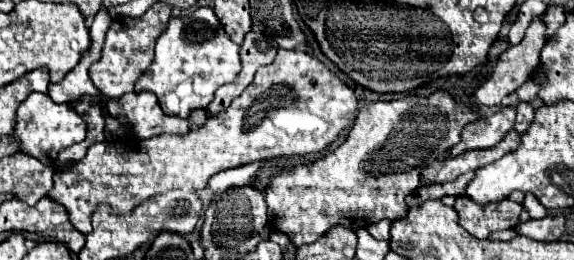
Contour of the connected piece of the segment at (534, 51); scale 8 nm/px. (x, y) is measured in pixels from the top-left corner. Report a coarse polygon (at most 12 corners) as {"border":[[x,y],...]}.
{"border":[[544,21],[506,49],[472,107],[496,107],[538,67]]}

